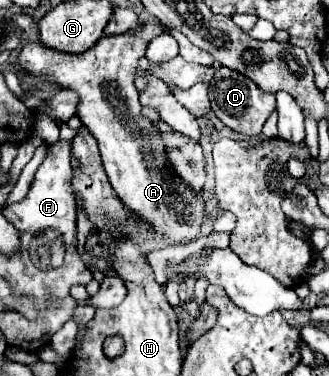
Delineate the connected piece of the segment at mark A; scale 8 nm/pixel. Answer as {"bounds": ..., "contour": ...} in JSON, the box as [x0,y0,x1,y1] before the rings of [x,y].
{"bounds":[17,23,203,243],"contour":[[[145,23],[137,35],[131,29],[123,35],[101,37],[85,53],[65,53],[49,49],[41,41],[23,41],[17,63],[29,75],[79,95],[77,115],[99,143],[103,167],[117,197],[125,207],[143,217],[149,229],[167,237],[171,243],[185,243],[199,239],[203,201],[173,171],[167,171],[165,143],[161,143],[149,119],[141,115],[139,93],[133,83],[137,61],[145,55],[145,45],[157,35],[161,35],[161,25]]]}

